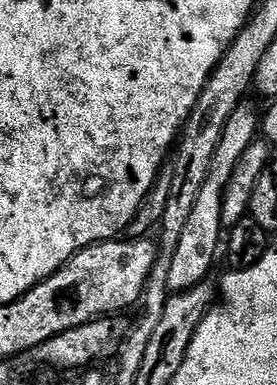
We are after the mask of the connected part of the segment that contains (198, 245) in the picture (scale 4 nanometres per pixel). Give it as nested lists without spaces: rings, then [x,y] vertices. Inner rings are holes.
[[[242,104],[231,112],[231,120],[227,122],[227,128],[223,130],[223,140],[219,142],[219,148],[215,150],[215,160],[211,162],[211,172],[207,172],[207,184],[203,184],[203,189],[199,192],[199,197],[195,199],[195,208],[191,211],[191,217],[187,219],[187,225],[183,227],[183,236],[179,236],[179,244],[175,244],[175,256],[171,256],[171,273],[167,275],[167,284],[170,291],[180,292],[189,290],[192,286],[199,285],[206,281],[213,270],[213,260],[217,256],[217,245],[223,242],[223,227],[221,217],[223,216],[223,196],[231,176],[235,172],[235,164],[239,164],[239,156],[247,152],[247,148],[259,134],[259,110],[250,104]]]

